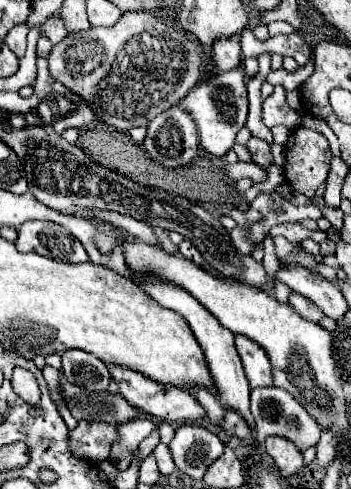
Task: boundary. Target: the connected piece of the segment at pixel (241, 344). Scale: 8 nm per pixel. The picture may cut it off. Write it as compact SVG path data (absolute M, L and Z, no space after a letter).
M236 335L234 341L250 387L272 385L272 367L264 349L260 345L254 345L254 341L250 341L244 335Z

